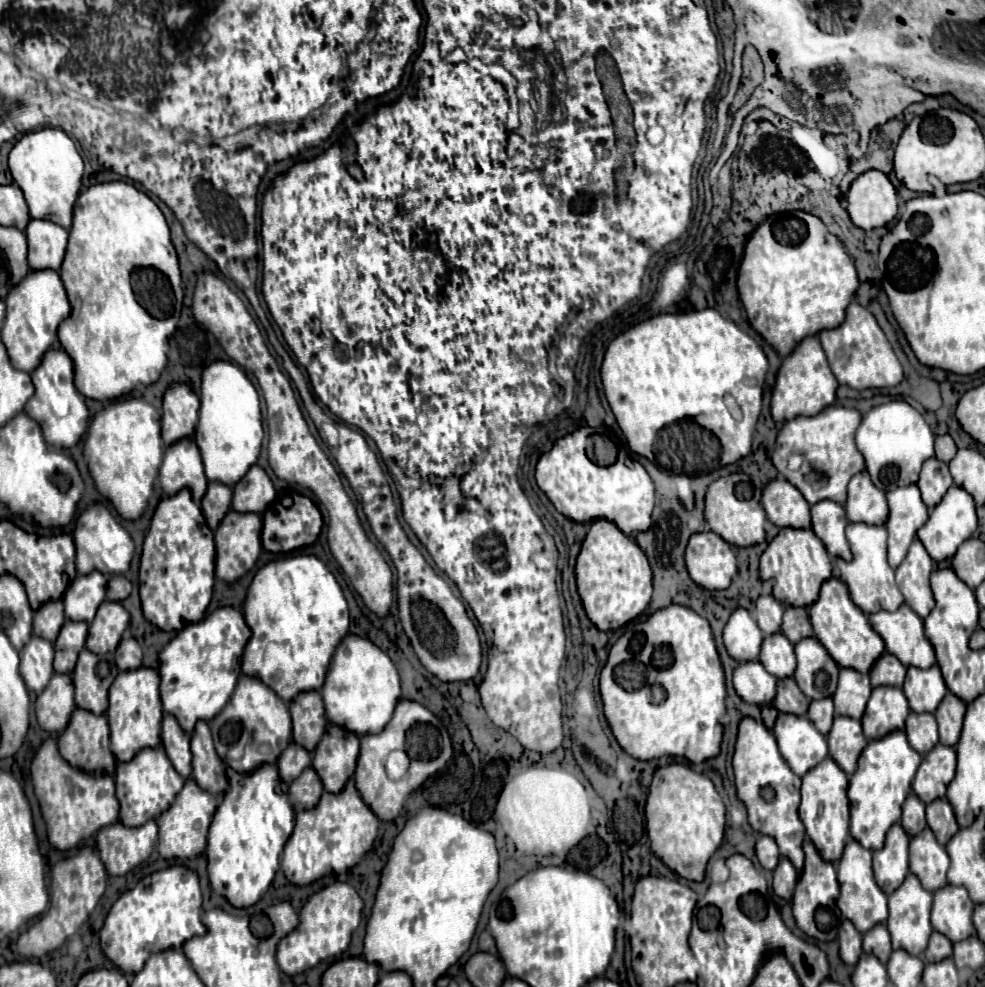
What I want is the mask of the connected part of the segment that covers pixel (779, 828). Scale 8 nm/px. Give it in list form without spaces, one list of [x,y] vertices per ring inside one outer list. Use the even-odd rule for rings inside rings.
[[[744,718],[738,728],[738,740],[736,740],[732,766],[736,776],[738,798],[748,808],[750,826],[760,834],[772,836],[780,848],[780,854],[792,860],[794,868],[800,872],[804,866],[802,842],[806,838],[806,828],[798,816],[800,778],[792,772],[788,762],[782,758],[772,730],[768,730],[762,722]]]

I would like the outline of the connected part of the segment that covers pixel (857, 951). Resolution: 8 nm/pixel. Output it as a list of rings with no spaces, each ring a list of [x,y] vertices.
[[[844,920],[838,932],[838,944],[840,944],[840,958],[848,966],[856,966],[862,956],[862,934],[854,928],[850,920]]]

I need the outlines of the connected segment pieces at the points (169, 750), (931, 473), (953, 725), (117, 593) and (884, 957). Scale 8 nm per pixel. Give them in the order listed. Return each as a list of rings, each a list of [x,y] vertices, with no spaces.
[[[164,714],[162,720],[162,746],[174,764],[176,772],[180,776],[190,778],[192,776],[192,752],[190,752],[190,736],[176,724],[176,718],[172,714]]]
[[[928,458],[924,462],[924,468],[922,468],[920,480],[918,480],[918,488],[922,492],[922,500],[928,508],[934,508],[952,484],[954,482],[952,482],[948,464],[944,464],[936,458]]]
[[[948,692],[934,714],[938,720],[940,744],[944,744],[944,746],[958,744],[960,734],[962,734],[964,714],[966,714],[966,704],[958,696],[952,696],[952,692]]]
[[[112,576],[108,580],[108,598],[110,600],[116,600],[116,602],[126,600],[130,590],[132,590],[132,584],[124,576]]]
[[[878,924],[864,934],[864,952],[874,954],[882,964],[888,962],[892,954],[892,946],[890,946],[888,928],[884,928],[884,924]]]

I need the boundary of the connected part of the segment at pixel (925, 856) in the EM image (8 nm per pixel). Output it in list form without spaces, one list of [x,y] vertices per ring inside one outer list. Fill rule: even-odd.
[[[924,828],[910,840],[910,872],[918,876],[924,890],[936,892],[944,888],[950,858],[944,846],[938,844],[930,828]]]

